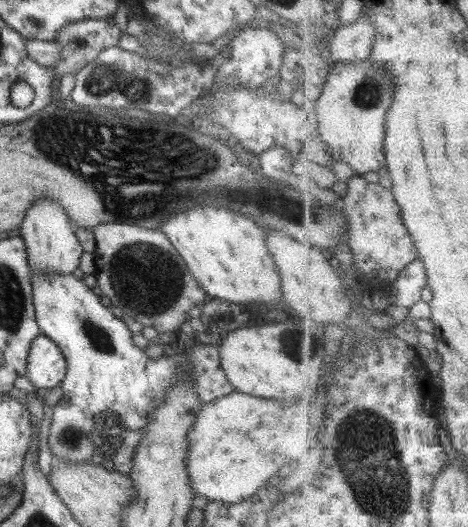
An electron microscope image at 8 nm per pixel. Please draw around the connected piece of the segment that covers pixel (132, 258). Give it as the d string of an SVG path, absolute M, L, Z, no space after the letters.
M101 223L90 229L95 239L94 273L96 287L103 301L118 307L124 315L145 327L153 327L159 336L172 338L182 323L187 320L188 309L201 305L205 293L187 270L184 260L177 254L172 244L160 229L146 229L125 223Z

